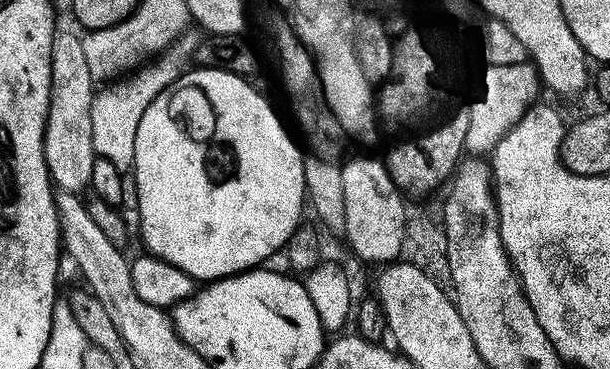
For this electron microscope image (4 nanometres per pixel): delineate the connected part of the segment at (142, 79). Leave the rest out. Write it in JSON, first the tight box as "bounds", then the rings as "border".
{"bounds":[92,28,200,171],"border":[[[188,28],[149,64],[103,85],[95,93],[92,100],[92,144],[97,157],[116,164],[116,168],[120,171],[133,171],[136,156],[136,128],[140,128],[140,119],[144,117],[144,112],[148,112],[148,104],[152,104],[152,100],[156,100],[160,92],[164,92],[177,78],[187,73],[188,65],[200,41],[200,34],[197,33],[199,34],[197,29]]]}

